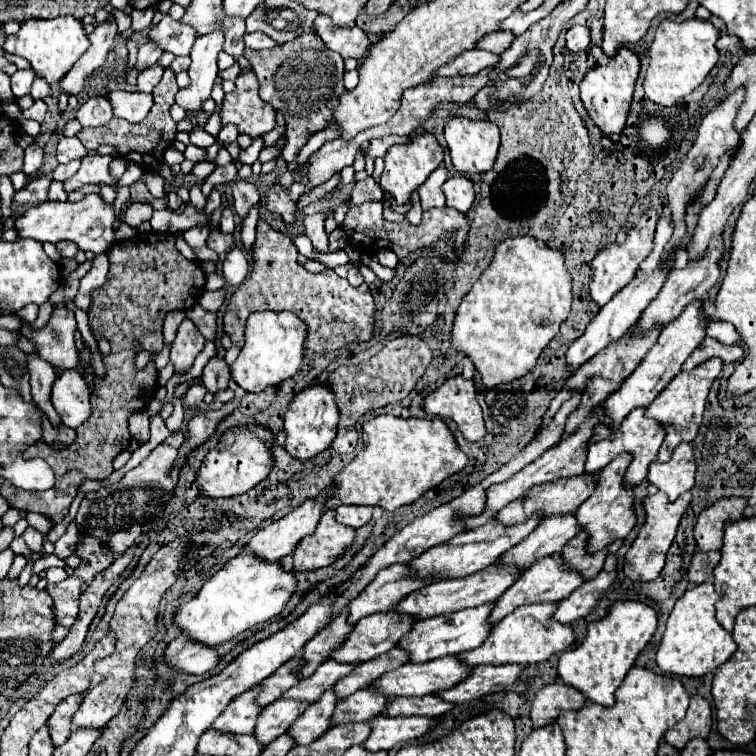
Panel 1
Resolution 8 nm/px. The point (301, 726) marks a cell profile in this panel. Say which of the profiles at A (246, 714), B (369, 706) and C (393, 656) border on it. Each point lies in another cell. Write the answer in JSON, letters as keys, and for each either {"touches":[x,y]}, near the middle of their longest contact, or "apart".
{"A":"apart","B":{"touches":[333,712]},"C":{"touches":[336,693]}}

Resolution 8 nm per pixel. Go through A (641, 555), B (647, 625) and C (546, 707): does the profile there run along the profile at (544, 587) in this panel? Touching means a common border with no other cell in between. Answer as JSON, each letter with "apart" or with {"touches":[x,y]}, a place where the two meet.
{"A":"apart","B":"apart","C":"apart"}

